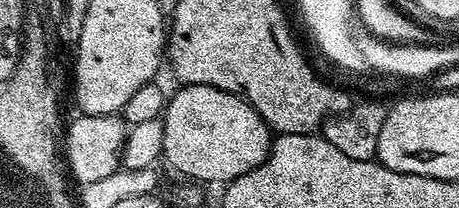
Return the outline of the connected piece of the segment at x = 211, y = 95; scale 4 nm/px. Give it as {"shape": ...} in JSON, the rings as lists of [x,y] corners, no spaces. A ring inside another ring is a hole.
{"shape":[[[183,84],[178,88],[175,95],[168,97],[163,111],[163,158],[177,173],[187,177],[184,179],[199,184],[226,184],[237,176],[245,176],[245,172],[253,172],[266,160],[273,131],[246,98],[212,86]]]}

